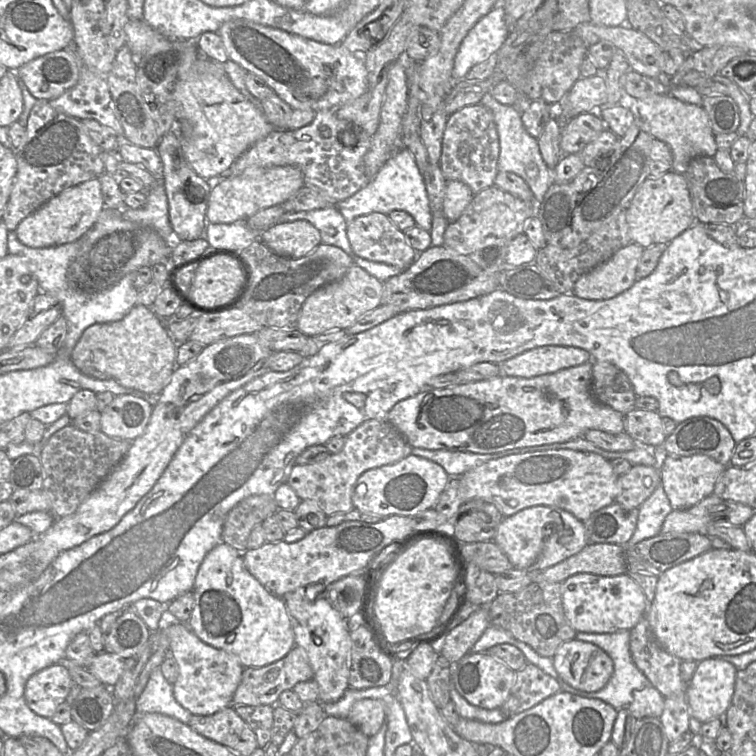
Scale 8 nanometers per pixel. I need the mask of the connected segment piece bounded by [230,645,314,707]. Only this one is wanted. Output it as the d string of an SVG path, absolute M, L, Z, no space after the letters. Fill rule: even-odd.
M295 645L282 659L263 667L244 668L242 680L234 693L232 707L239 705L271 705L278 704L279 696L286 690L292 690L299 682L313 680L314 672L308 661L306 651Z

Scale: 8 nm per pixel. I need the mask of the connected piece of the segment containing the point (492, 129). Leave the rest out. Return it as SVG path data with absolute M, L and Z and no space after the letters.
M478 103L465 106L448 117L443 135L440 167L449 180L467 184L474 194L495 184L500 154L499 136L492 111Z

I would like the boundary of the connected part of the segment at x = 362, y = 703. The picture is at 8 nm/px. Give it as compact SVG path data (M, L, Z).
M380 699L358 700L346 719L370 738L380 730L386 720L386 704Z

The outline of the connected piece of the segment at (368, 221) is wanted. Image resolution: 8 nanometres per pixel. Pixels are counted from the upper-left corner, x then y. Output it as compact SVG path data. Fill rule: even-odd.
M379 212L359 216L349 222L347 236L357 256L369 261L396 266L401 270L408 268L419 253L406 241L404 231L400 230L387 214Z

